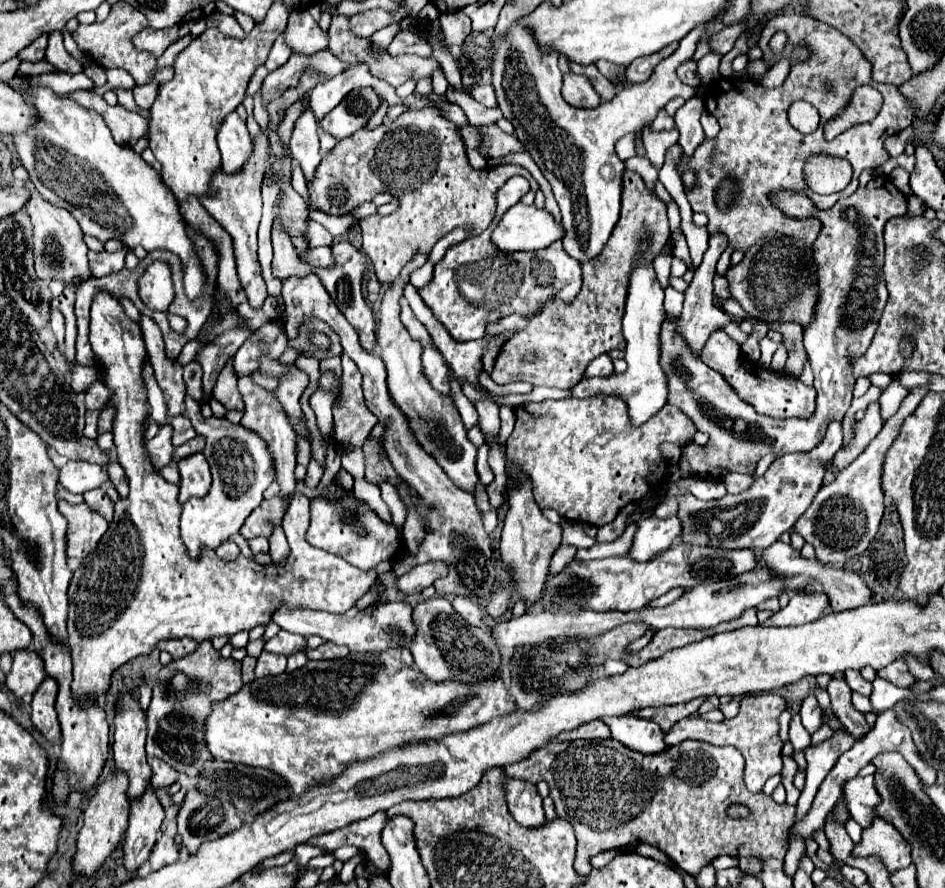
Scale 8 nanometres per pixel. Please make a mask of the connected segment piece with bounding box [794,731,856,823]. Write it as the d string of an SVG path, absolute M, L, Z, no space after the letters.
M844 731L844 733L834 733L832 739L820 743L818 747L808 747L806 759L808 759L808 769L806 769L806 787L796 803L796 815L794 815L794 823L802 821L804 815L810 811L810 805L814 801L814 795L820 787L820 783L824 781L824 777L830 773L830 769L836 765L838 757L848 751L852 745L856 743L856 739Z

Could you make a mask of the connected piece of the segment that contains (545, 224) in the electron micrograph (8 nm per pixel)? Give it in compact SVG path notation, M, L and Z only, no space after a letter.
M518 203L518 205L514 205L512 209L506 211L502 221L494 229L492 243L502 251L536 251L536 249L548 247L550 243L554 243L562 237L564 237L562 223L558 223L546 209L538 209L534 205Z

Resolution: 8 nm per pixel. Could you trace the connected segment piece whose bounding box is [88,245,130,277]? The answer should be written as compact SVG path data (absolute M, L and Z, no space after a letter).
M124 245L120 251L114 251L114 253L108 253L108 251L102 251L102 253L96 253L96 251L90 251L88 253L88 261L90 261L90 271L94 277L102 277L102 275L108 275L112 271L120 271L124 267L124 257L130 249Z

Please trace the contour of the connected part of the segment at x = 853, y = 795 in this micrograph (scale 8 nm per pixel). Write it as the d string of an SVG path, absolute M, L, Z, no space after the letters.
M854 777L844 785L844 801L848 803L852 819L862 827L868 829L872 821L878 817L874 807L880 805L880 795L874 787L874 777Z

